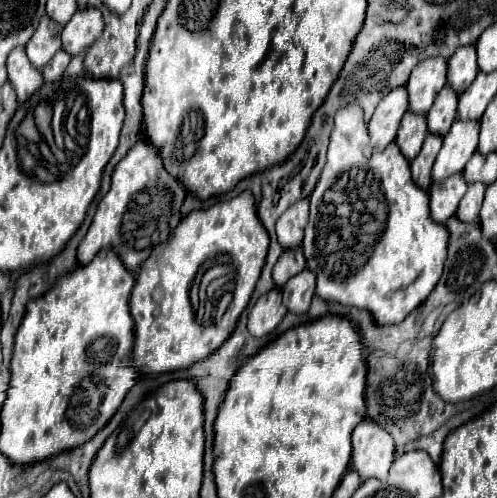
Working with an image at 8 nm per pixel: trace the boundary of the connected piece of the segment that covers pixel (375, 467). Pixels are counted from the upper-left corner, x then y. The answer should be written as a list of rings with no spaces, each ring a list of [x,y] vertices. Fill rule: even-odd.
[[[364,418],[352,434],[352,468],[360,474],[362,480],[388,476],[388,470],[394,460],[394,440],[370,418]]]

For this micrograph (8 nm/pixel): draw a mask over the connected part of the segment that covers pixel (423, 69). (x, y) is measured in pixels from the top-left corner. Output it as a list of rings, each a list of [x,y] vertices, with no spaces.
[[[428,58],[420,62],[406,84],[408,90],[408,110],[414,114],[426,114],[436,98],[436,94],[446,84],[446,60]]]

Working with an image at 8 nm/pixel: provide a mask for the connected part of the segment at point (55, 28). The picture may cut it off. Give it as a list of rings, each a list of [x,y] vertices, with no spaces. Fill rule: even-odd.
[[[44,16],[34,36],[26,44],[26,54],[32,66],[40,70],[52,60],[52,56],[60,50],[60,34],[62,34],[62,26],[52,22],[52,18]]]

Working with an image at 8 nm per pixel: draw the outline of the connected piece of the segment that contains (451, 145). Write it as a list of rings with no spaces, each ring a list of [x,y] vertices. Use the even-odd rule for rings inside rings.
[[[456,120],[452,124],[450,132],[444,136],[442,150],[432,166],[432,182],[440,182],[440,178],[448,178],[464,170],[466,162],[476,152],[478,130],[480,124],[474,120],[470,122]]]

